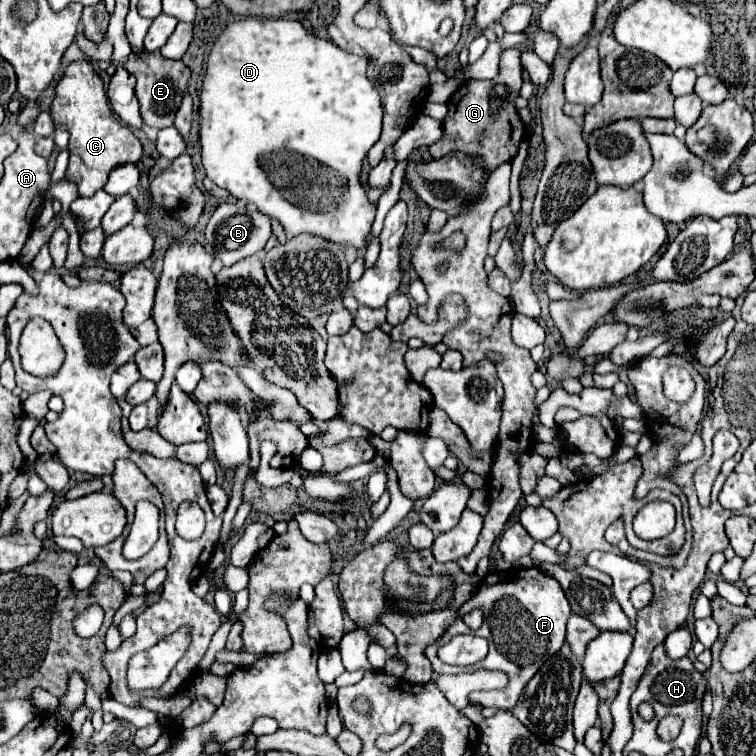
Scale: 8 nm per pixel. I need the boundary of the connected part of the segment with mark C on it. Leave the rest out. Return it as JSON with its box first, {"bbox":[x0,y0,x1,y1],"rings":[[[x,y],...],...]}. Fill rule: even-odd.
{"bbox":[50,59,142,197],"rings":[[[78,59],[64,67],[62,77],[56,83],[56,97],[52,101],[50,115],[56,129],[62,125],[70,133],[70,163],[66,169],[66,179],[78,185],[80,197],[92,197],[98,189],[102,189],[110,169],[116,165],[126,161],[138,163],[142,157],[140,141],[112,113],[102,77],[96,73],[92,61],[88,59]]]}

